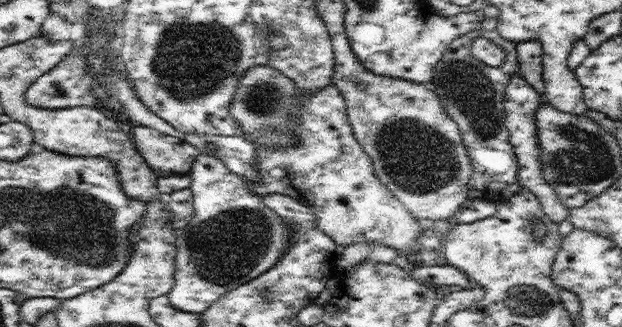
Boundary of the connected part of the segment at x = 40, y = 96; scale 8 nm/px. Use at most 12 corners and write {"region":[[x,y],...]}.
{"region":[[90,48],[74,50],[24,94],[34,108],[90,106]]}

